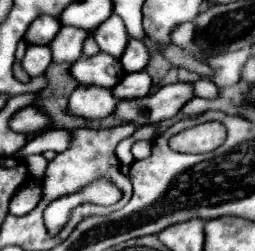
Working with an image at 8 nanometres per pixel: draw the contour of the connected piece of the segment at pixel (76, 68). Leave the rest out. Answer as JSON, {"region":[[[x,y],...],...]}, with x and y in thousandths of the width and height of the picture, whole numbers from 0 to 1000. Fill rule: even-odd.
{"region":[[[376,215],[353,231],[322,231],[306,247],[290,247],[282,263],[282,303],[306,327],[345,327],[345,335],[392,335],[416,351],[447,351],[478,303],[486,303],[486,271],[471,255],[471,239],[455,239],[431,215]]]}

